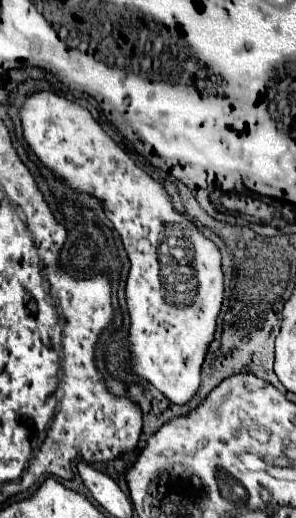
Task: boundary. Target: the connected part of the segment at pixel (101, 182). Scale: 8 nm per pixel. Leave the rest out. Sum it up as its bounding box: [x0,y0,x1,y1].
[19,91,225,403]

